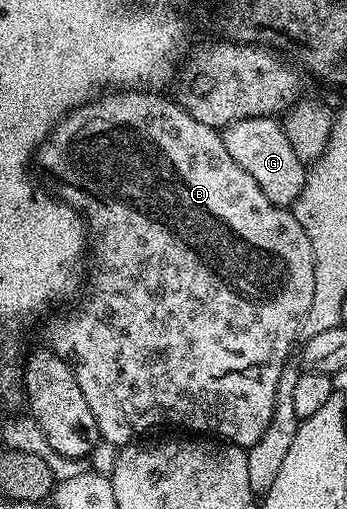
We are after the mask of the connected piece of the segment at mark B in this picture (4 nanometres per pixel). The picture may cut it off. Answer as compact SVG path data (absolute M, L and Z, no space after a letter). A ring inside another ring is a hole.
M118 88L113 92L103 93L101 96L93 100L86 101L76 110L71 110L57 126L54 127L49 139L38 147L36 155L37 165L42 165L48 173L54 178L59 178L62 182L67 182L70 186L75 186L78 190L83 190L90 197L90 207L84 210L84 221L88 227L89 233L92 235L92 254L94 250L94 267L90 270L90 282L94 285L94 291L87 296L82 302L82 307L75 312L71 318L62 318L59 322L54 322L46 330L46 338L49 349L55 354L61 356L72 368L72 372L76 376L76 384L80 384L80 392L84 392L84 400L88 400L88 408L92 408L92 416L96 416L96 428L98 429L98 437L103 443L111 442L114 448L121 448L137 439L145 430L150 430L153 426L183 426L186 432L202 432L198 430L207 430L207 435L217 436L219 439L225 440L229 445L240 446L243 448L251 448L266 434L266 429L270 426L270 421L274 418L274 401L278 398L278 382L283 381L282 369L291 361L290 349L293 348L294 342L299 341L298 329L304 320L304 312L308 312L308 304L312 304L312 288L314 287L314 257L312 256L312 244L308 240L308 236L304 232L304 228L295 220L293 213L285 206L277 206L272 204L272 200L268 200L268 196L264 196L264 192L260 188L260 184L256 184L256 180L252 180L252 176L248 176L248 172L244 172L244 168L240 168L240 164L236 164L236 160L232 160L232 156L228 156L228 148L224 148L224 140L221 133L215 127L208 124L200 124L200 120L196 120L189 112L182 109L177 101L169 102L166 98L160 98L156 92L147 92L142 88Z

